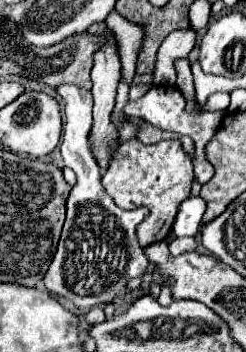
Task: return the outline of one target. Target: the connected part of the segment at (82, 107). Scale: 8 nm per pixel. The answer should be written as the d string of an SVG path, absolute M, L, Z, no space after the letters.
M58 85L56 93L62 97L64 101L64 131L62 131L62 157L66 167L70 167L76 177L78 183L74 185L74 189L70 191L68 197L68 213L66 213L66 223L60 235L60 243L56 249L56 255L44 275L44 285L52 295L64 297L68 301L72 301L76 307L82 309L90 309L102 303L112 303L116 299L122 299L126 295L126 283L132 277L140 277L144 273L144 269L148 267L146 255L142 253L142 247L138 245L136 239L136 225L146 217L146 209L134 209L134 211L126 211L120 209L118 205L114 205L112 197L104 191L102 183L100 183L100 171L98 171L98 163L94 161L94 155L90 153L90 141L88 141L88 133L90 133L90 125L92 125L92 93L84 91L82 87L76 85Z

